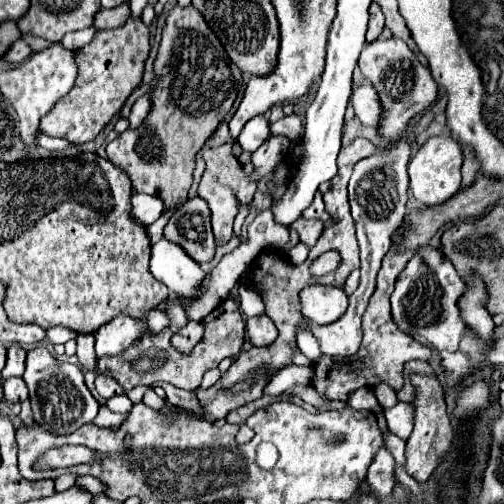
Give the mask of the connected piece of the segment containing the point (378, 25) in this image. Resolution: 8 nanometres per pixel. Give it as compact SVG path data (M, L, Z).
M371 4L369 8L369 30L367 30L367 42L373 42L379 38L379 34L383 32L383 26L385 26L385 16L381 12L381 8L377 8L377 4Z

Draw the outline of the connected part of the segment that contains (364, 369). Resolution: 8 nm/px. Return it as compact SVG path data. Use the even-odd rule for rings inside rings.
M399 226L397 232L393 234L391 250L383 258L383 266L377 276L377 288L369 300L367 310L363 312L363 342L361 342L359 352L355 356L351 356L349 360L321 356L313 364L311 384L319 396L323 396L327 400L347 402L351 392L355 392L359 388L373 388L379 382L385 382L393 390L399 390L403 386L403 364L409 360L429 360L431 358L431 350L427 346L423 346L421 342L413 340L409 334L401 332L391 316L389 296L393 292L393 284L395 284L397 276L403 272L405 264L413 258L413 252L415 250L401 252L401 226Z

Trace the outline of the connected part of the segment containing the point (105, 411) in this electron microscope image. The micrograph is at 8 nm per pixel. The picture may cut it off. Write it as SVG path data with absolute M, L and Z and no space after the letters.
M101 406L99 412L97 412L97 416L93 418L93 424L97 424L99 428L113 430L113 428L121 428L121 424L125 420L127 420L127 414L115 414L107 406Z

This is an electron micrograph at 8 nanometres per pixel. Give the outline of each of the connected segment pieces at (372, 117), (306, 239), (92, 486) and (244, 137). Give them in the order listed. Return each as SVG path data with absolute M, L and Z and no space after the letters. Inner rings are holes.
M371 84L353 86L349 102L365 126L371 126L371 128L379 126L383 112L381 112L381 104L377 98L377 90Z
M299 218L291 228L297 230L301 244L305 244L307 248L313 248L315 242L319 240L319 236L321 236L325 224L321 220L305 220L305 218Z
M89 475L79 477L75 485L82 490L90 492L92 495L105 494L105 485Z
M257 116L257 118L251 118L245 124L245 128L243 128L243 132L241 132L237 142L241 144L241 148L245 152L255 152L269 136L271 136L271 128L269 128L267 118L265 116Z

